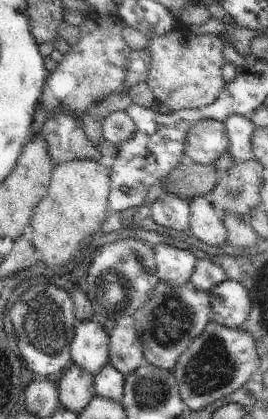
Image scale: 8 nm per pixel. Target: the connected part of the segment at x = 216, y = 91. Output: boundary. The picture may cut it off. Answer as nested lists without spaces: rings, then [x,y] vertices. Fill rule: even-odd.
[[[178,23],[174,31],[150,39],[147,48],[152,63],[145,82],[157,101],[165,104],[171,112],[184,108],[203,108],[214,103],[227,85],[220,71],[225,63],[225,41],[221,38],[213,26],[202,29]]]

